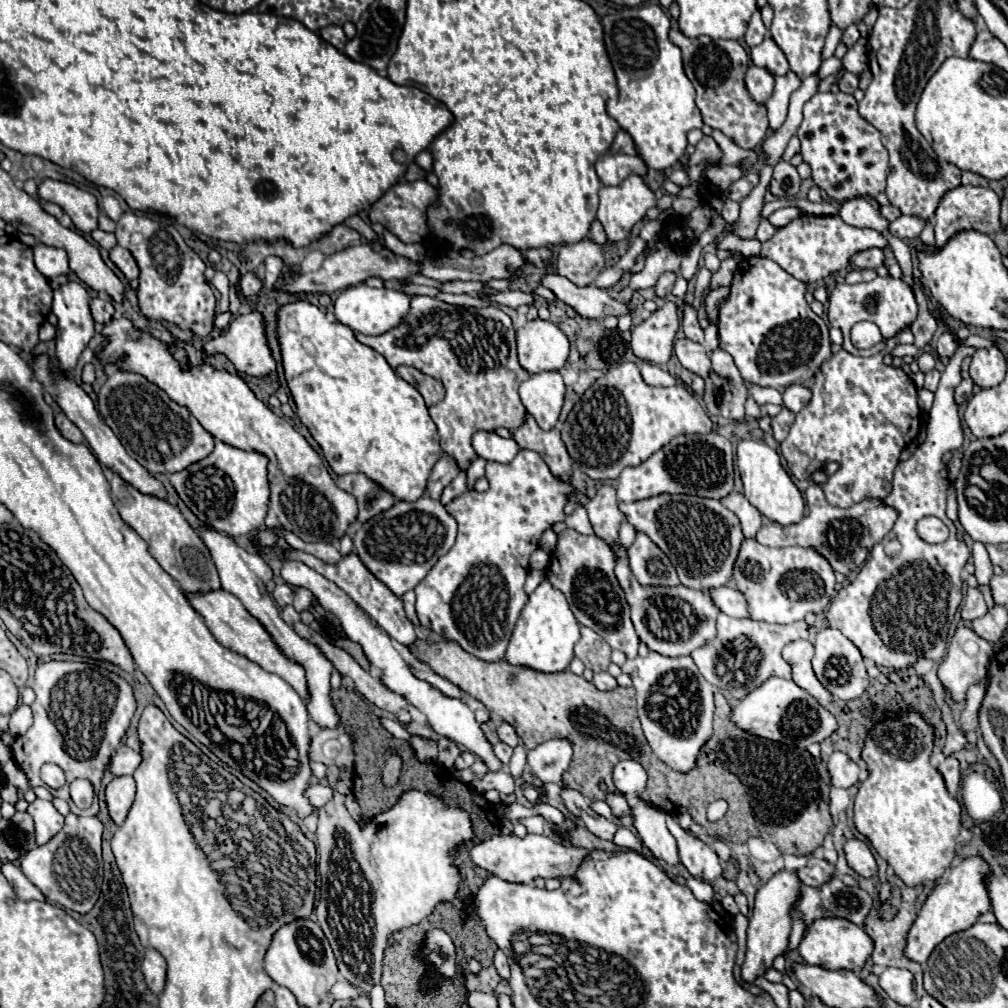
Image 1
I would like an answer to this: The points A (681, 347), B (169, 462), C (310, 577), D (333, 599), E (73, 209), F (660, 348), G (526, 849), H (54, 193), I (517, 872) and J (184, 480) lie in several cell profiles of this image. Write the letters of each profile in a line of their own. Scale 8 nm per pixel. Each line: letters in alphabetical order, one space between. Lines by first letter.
A
B
C D
E H
F
G I
J

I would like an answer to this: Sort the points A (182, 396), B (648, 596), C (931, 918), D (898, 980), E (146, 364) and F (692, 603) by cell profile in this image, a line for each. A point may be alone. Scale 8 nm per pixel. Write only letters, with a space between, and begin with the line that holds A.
A E
B F
C
D

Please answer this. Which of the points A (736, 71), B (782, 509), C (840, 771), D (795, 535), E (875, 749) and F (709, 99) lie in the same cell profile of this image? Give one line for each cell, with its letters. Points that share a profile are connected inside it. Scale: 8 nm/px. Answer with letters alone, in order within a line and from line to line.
A F
B
C
D
E

